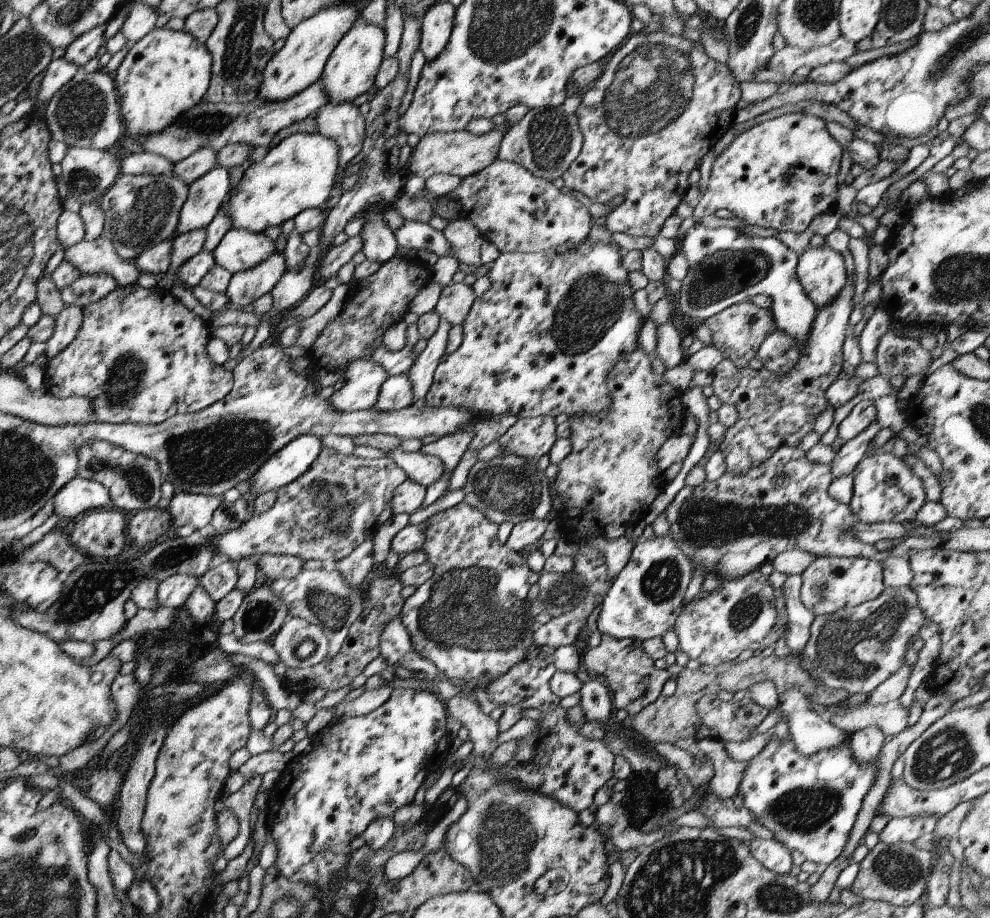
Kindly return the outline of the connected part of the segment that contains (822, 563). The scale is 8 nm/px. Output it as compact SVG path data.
M819 556L815 558L803 572L801 572L801 604L813 612L813 616L829 614L837 608L849 606L855 608L863 602L871 602L883 590L883 572L881 564L867 558L829 558Z

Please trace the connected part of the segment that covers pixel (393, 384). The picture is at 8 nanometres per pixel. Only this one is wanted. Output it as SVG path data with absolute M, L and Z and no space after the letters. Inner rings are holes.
M409 372L391 376L379 386L379 398L375 400L373 410L389 412L389 410L403 410L413 406L413 394L411 394L411 384L407 374Z

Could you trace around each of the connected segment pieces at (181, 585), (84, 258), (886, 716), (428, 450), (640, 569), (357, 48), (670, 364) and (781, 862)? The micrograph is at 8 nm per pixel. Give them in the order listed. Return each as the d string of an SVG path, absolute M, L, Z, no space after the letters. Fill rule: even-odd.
M177 574L177 576L169 576L165 580L161 580L155 588L155 600L159 604L159 608L181 608L185 606L189 594L193 592L193 588L199 584L201 580L197 576L185 576L185 574Z
M105 238L81 240L65 250L65 260L77 268L81 276L105 274L115 280L119 288L133 286L139 278L139 270L133 260L121 260L111 242Z
M899 700L879 706L871 706L865 702L857 708L837 708L837 710L839 712L833 712L833 716L829 718L829 724L839 728L847 736L867 726L875 726L883 732L885 738L893 738L907 728L909 720L909 710L901 706Z
M473 428L469 432L463 430L463 432L457 432L457 434L451 434L451 436L443 436L439 440L433 440L431 444L419 448L419 454L437 456L441 460L441 464L443 464L441 478L437 478L437 482L433 482L433 484L427 486L427 494L425 494L423 504L419 506L419 510L431 506L433 502L437 502L445 494L445 490L449 486L449 478L451 478L453 470L457 468L461 456L465 454L465 450L467 450L471 438L475 436L475 432L477 432L477 428Z
M673 534L637 542L631 560L617 574L601 602L601 612L595 620L599 634L611 636L615 642L643 642L663 638L683 610L683 594L693 578L691 560L677 548Z
M359 16L355 24L349 28L349 32L343 34L339 44L333 48L321 72L321 84L325 88L323 92L327 96L327 102L329 104L345 104L345 102L353 104L357 96L369 92L369 88L375 86L375 76L383 62L383 48L385 48L385 30L381 30L375 24L367 24Z
M671 320L659 324L657 328L657 342L655 342L655 354L665 366L665 370L675 368L677 364L685 362L685 350L681 348L681 338L677 328L671 324Z
M753 838L751 844L747 846L747 850L753 856L753 860L759 862L769 872L789 874L789 870L793 868L791 850L787 846L781 846L781 842Z

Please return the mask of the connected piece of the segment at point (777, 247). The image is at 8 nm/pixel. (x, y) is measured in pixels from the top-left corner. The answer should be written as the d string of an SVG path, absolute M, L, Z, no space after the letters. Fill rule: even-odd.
M699 224L689 228L681 238L681 254L689 266L675 296L679 302L679 314L683 318L689 316L697 318L697 322L705 322L721 310L761 294L771 298L771 316L775 328L793 338L799 350L803 348L815 318L815 304L811 304L801 284L797 282L797 254L783 242L777 238L743 234L733 228L707 228Z

